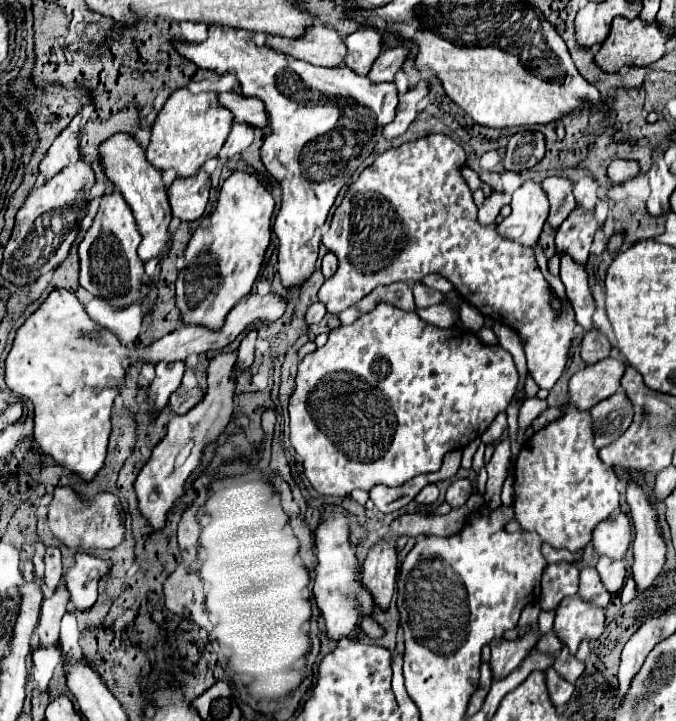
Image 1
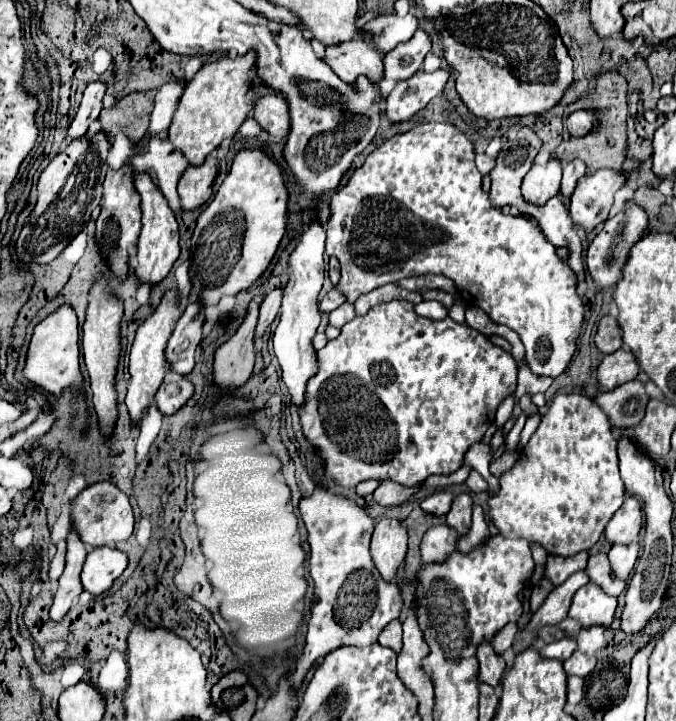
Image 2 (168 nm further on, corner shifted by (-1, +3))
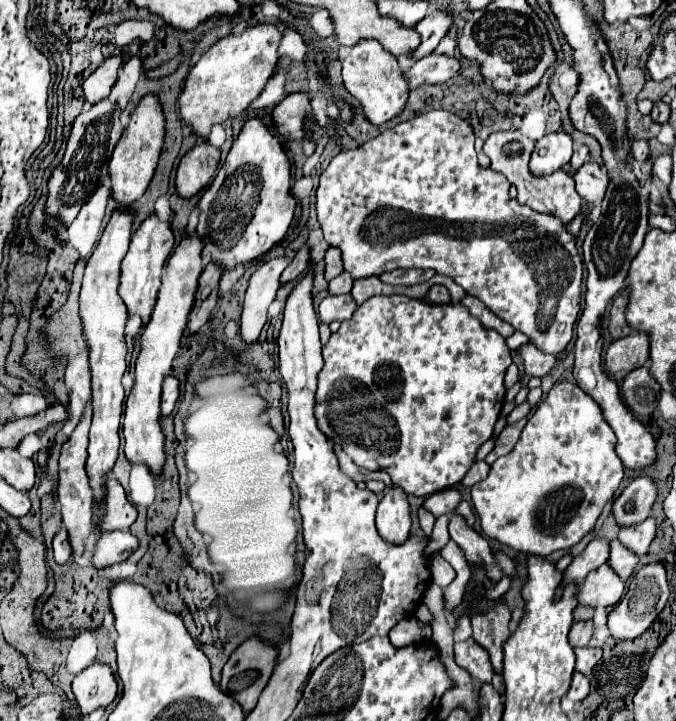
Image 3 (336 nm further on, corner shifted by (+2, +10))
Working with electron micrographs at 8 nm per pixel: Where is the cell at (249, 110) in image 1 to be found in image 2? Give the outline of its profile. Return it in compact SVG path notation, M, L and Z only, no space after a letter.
M279 94L263 96L255 102L255 120L265 132L277 138L285 138L291 130L291 118L287 112L287 98Z

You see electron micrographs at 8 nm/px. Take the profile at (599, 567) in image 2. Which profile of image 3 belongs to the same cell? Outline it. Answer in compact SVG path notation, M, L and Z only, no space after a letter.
M614 539L614 541L610 541L610 555L608 555L606 563L612 565L612 569L616 571L616 575L622 581L626 581L638 565L638 557L634 553L630 553L628 549L620 547L620 541Z

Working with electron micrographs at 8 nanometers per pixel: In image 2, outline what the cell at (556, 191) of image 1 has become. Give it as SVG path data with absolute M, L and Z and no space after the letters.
M571 160L563 166L563 180L561 180L561 194L571 196L575 190L577 180L585 174L585 162L583 160Z

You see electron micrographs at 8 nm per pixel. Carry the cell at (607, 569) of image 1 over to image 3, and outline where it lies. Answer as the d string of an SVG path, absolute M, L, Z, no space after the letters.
M648 517L648 519L642 521L640 525L620 529L618 539L620 539L620 543L622 543L628 551L632 551L634 555L642 557L642 555L648 551L650 541L654 539L654 531L656 531L656 521L654 521L652 517Z

